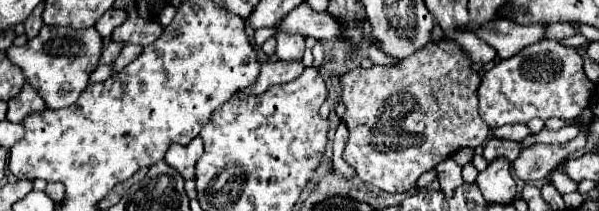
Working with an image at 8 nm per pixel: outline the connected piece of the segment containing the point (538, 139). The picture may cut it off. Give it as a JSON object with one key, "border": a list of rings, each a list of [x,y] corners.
{"border":[[[573,125],[565,126],[557,131],[543,129],[541,132],[528,136],[521,142],[521,149],[535,143],[564,144],[579,134],[579,128]]]}

